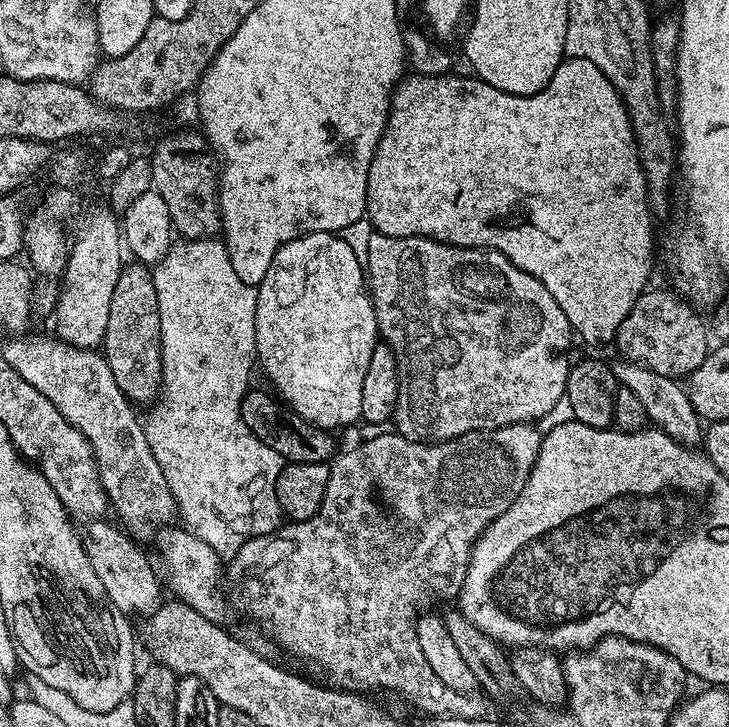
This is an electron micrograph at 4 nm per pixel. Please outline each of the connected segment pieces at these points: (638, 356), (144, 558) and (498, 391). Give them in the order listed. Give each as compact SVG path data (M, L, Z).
M654 288L644 291L638 302L634 302L630 314L626 314L616 335L615 347L620 347L619 355L623 359L646 366L663 376L687 378L708 357L708 328L696 313L699 311L683 295Z
M101 518L85 523L82 528L82 539L86 554L90 558L90 566L94 566L94 574L98 574L98 582L102 582L106 590L108 603L115 611L122 612L129 618L135 618L139 612L144 612L143 614L155 612L162 603L161 577L158 572L156 577L147 554L131 540L133 537L123 527L115 528L106 521L107 519Z
M378 231L371 233L368 240L368 260L366 256L366 288L372 297L376 311L378 336L383 343L394 350L398 358L398 402L394 417L395 431L407 440L418 440L425 444L434 444L442 440L453 440L467 432L482 432L485 428L501 428L511 424L532 424L540 422L556 407L561 407L568 390L568 369L570 353L573 351L574 330L562 314L562 306L554 302L554 294L538 278L526 274L510 258L492 248L455 248L452 244L443 244L440 240L431 240L429 236L387 236Z

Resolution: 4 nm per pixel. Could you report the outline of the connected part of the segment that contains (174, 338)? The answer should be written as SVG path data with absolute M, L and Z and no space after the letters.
M183 238L177 239L173 243L160 261L156 262L154 267L151 269L152 280L154 284L154 290L158 294L158 314L160 315L160 357L164 363L164 379L162 381L162 387L158 399L151 405L148 420L143 421L144 433L146 434L146 442L150 442L150 450L154 454L154 458L158 462L158 466L162 466L164 471L164 477L168 483L168 489L172 492L172 497L176 499L176 511L179 519L182 521L183 527L187 528L189 532L193 532L198 538L202 538L202 542L206 542L214 549L214 551L224 554L226 550L235 550L244 543L245 540L250 540L254 536L267 536L276 531L277 528L281 527L282 524L282 513L280 511L280 503L276 497L276 483L278 482L278 474L284 469L286 461L282 459L277 452L270 450L270 446L266 446L259 438L253 434L242 422L242 414L240 413L240 402L244 395L248 393L250 387L250 381L248 381L248 375L252 372L252 364L254 368L254 361L256 360L256 327L254 326L254 318L256 317L256 288L251 284L242 282L242 278L238 278L237 272L234 270L234 266L230 262L228 257L228 247L224 244L223 239L220 238L209 238L207 240L185 240Z

